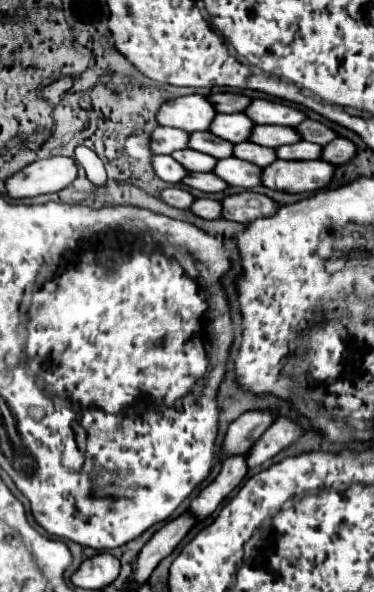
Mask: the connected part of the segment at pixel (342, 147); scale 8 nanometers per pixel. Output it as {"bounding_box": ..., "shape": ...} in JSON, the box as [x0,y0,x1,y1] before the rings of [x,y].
{"bounding_box":[322,137,356,165],"shape":[[[338,137],[332,143],[328,143],[322,151],[322,159],[330,161],[332,165],[344,165],[348,163],[352,157],[356,155],[356,143],[346,139],[346,137]]]}

